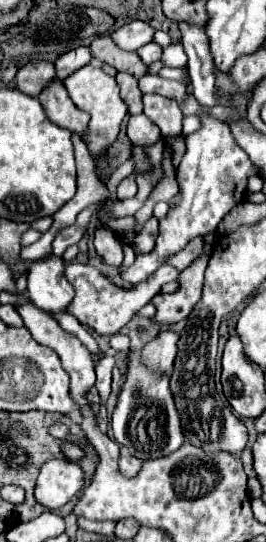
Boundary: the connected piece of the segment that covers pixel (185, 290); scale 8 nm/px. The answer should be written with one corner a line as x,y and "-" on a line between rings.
201,255
189,269
181,271
179,291
153,297
151,303
157,307
157,313
153,315
153,319
157,323
177,323
191,313
195,303
201,299
203,273
205,273
207,261
209,261
209,255

